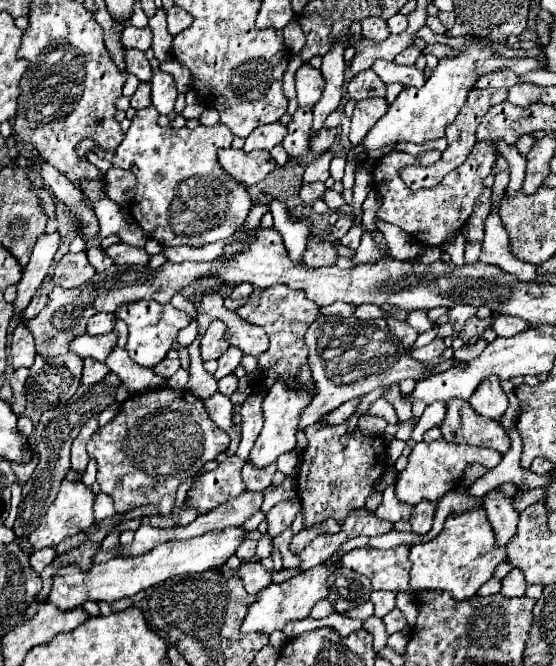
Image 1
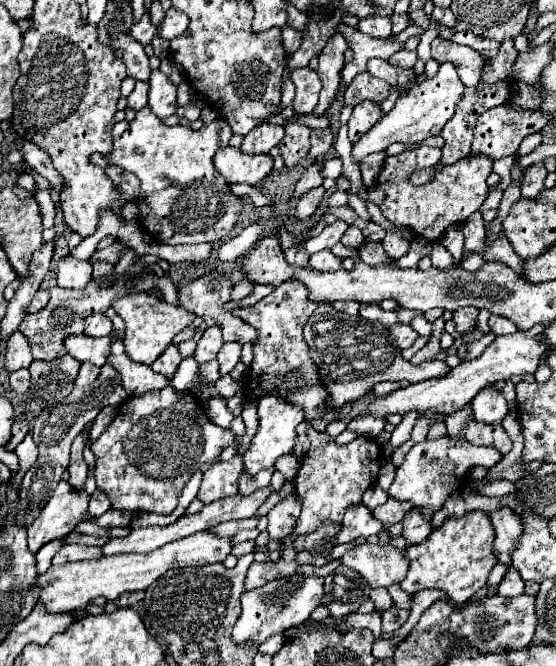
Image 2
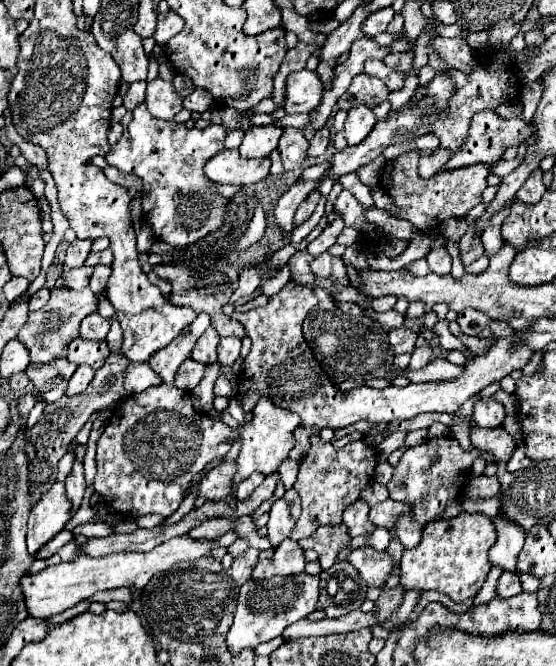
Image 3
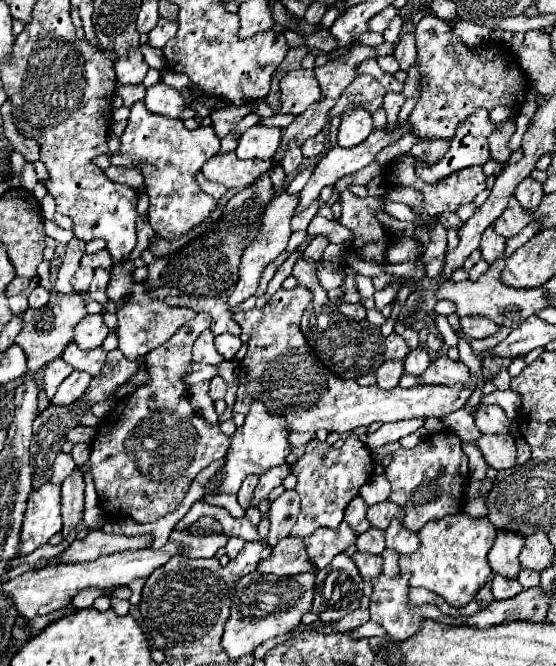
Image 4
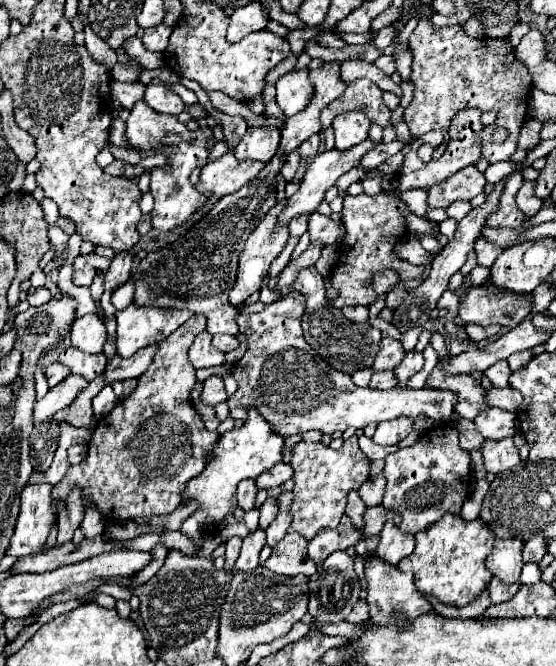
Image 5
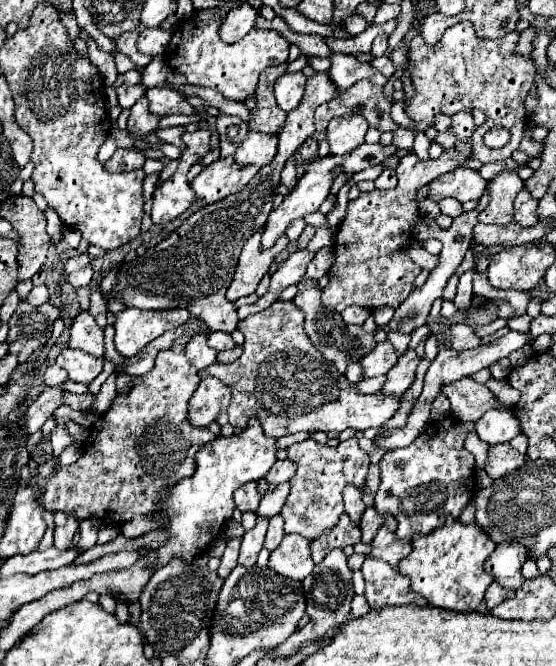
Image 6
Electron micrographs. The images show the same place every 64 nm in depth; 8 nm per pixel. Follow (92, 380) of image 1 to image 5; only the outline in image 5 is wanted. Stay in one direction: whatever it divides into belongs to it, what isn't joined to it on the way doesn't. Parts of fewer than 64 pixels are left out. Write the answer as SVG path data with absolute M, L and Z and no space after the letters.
M70 374L60 384L56 384L54 388L50 388L46 392L46 396L34 404L34 412L32 412L34 426L38 426L40 422L48 420L56 412L68 408L74 402L74 398L78 396L78 392L82 392L86 386L88 386L88 382L82 376Z

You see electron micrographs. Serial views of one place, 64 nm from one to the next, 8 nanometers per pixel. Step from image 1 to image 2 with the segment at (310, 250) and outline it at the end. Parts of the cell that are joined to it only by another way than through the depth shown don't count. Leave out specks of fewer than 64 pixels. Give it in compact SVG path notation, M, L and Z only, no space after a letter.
M322 250L310 256L310 266L318 272L334 272L342 268L342 260L336 258L330 250Z

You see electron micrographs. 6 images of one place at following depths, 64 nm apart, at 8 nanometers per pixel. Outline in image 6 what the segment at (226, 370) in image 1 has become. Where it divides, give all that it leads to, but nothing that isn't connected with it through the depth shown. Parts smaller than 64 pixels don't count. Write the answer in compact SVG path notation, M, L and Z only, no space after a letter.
M212 332L208 336L208 346L214 348L214 350L218 350L218 352L220 350L230 350L230 348L234 348L234 340L226 332Z

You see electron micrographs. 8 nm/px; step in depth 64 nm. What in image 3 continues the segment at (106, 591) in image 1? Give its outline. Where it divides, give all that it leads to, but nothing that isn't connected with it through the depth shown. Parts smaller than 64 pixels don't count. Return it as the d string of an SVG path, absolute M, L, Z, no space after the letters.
M178 536L156 546L152 552L120 552L120 554L100 556L100 558L80 556L72 562L48 566L38 574L24 576L20 580L20 588L24 592L24 604L28 608L28 616L48 618L52 614L60 614L66 608L72 608L74 604L90 598L98 590L110 590L110 588L120 588L120 586L144 588L156 572L168 570L174 562L196 560L202 556L212 556L216 560L222 560L224 554L226 554L226 548L210 548L208 540L194 540L190 536Z

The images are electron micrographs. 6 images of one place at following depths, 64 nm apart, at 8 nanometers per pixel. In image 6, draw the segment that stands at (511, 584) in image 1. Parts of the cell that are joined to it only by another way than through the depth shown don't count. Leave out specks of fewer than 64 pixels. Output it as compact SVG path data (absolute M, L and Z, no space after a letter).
M494 582L494 584L488 588L486 598L484 598L484 602L486 602L486 612L490 614L492 608L500 606L504 600L510 600L512 596L514 596L512 590L506 590L506 588L502 588L498 582Z

